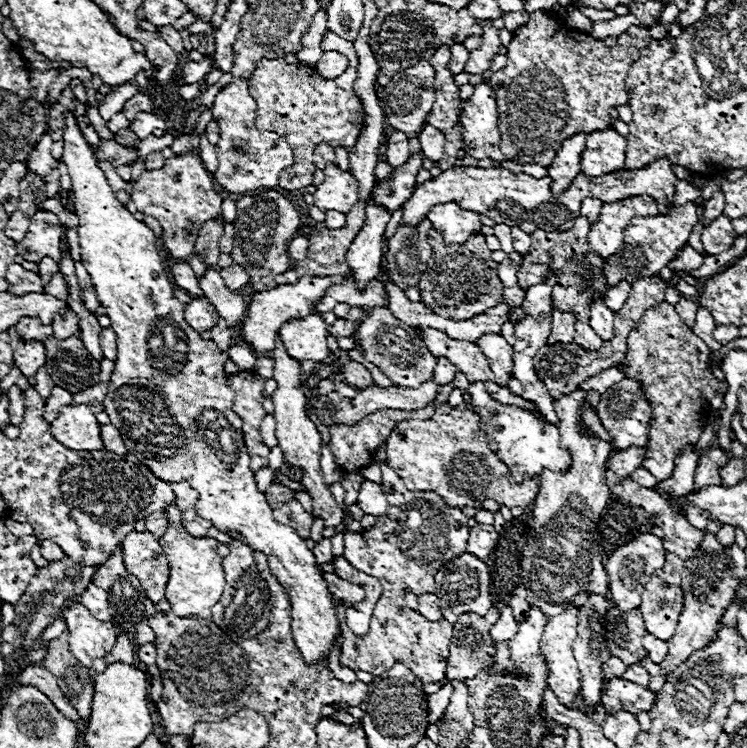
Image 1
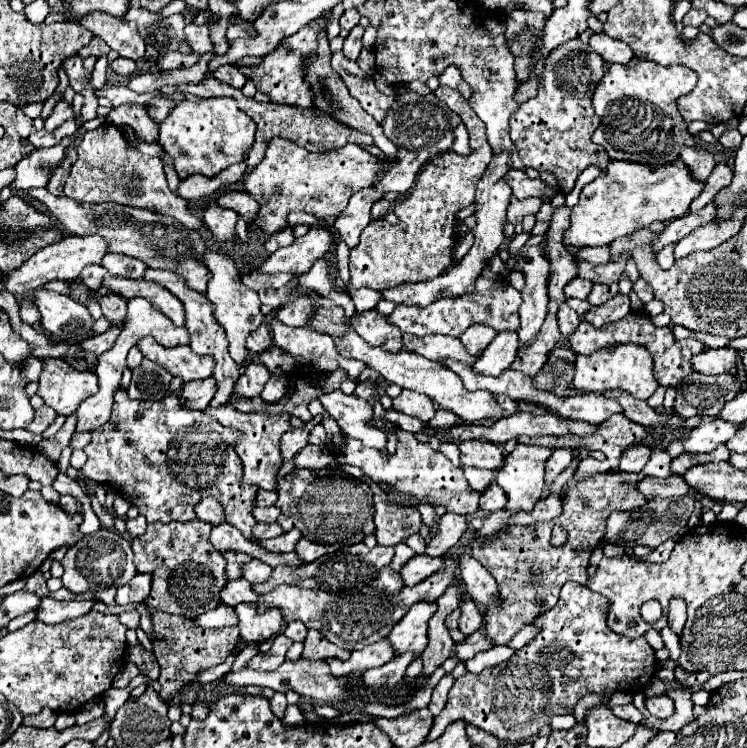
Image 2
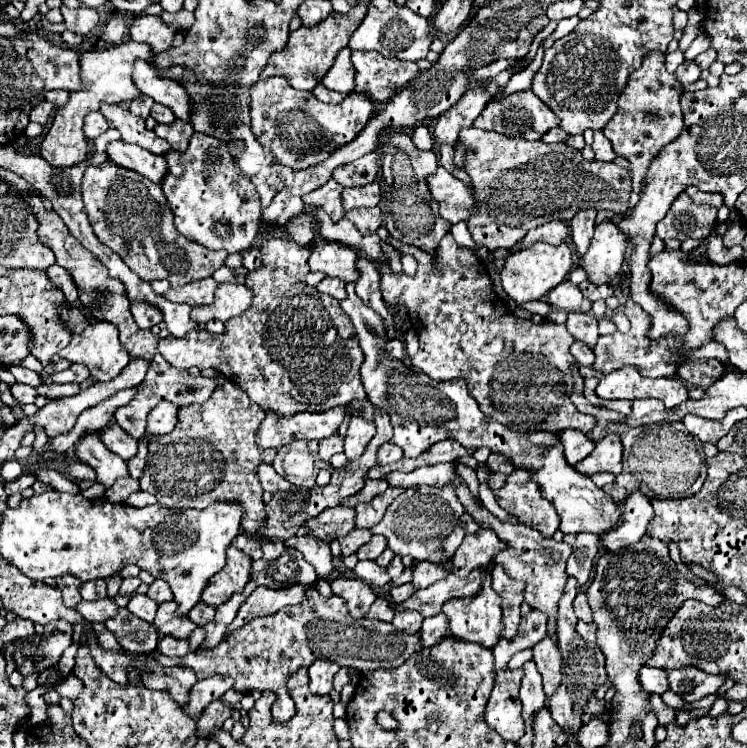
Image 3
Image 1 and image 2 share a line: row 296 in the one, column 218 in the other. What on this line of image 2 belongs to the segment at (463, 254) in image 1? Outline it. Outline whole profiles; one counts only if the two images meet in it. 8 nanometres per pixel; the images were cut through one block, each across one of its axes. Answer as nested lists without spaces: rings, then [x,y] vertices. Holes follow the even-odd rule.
[[[126,390],[114,394],[110,420],[92,430],[92,442],[84,448],[88,460],[82,474],[106,484],[138,508],[148,522],[168,524],[172,520],[194,520],[194,506],[200,498],[216,498],[228,514],[228,524],[238,528],[244,538],[254,540],[252,516],[258,486],[242,482],[240,458],[232,440],[240,438],[236,430],[220,426],[214,418],[180,406],[176,394],[160,402],[130,400]]]

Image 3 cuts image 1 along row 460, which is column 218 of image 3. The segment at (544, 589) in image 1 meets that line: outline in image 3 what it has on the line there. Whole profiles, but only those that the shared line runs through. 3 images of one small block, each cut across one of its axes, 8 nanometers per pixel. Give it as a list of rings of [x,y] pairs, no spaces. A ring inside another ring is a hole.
[[[230,546],[226,552],[226,566],[210,578],[202,600],[208,606],[216,608],[222,602],[226,602],[234,592],[242,592],[250,580],[250,566],[252,560],[236,546]]]

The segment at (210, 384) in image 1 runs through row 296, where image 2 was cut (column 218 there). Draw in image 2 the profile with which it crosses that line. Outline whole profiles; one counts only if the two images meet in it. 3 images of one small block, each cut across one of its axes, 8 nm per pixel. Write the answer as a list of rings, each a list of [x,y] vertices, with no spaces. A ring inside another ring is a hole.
[[[210,98],[200,102],[180,102],[170,110],[168,118],[158,126],[158,130],[158,144],[174,160],[174,170],[178,172],[180,180],[184,180],[190,174],[214,178],[230,164],[242,162],[244,154],[252,148],[256,124],[238,110],[232,98]]]

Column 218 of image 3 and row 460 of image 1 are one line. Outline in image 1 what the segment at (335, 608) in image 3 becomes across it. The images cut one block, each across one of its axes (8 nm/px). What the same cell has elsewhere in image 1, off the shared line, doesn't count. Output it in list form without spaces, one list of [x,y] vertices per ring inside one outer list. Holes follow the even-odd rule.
[[[668,302],[646,310],[628,336],[628,352],[618,366],[626,368],[626,378],[640,382],[642,394],[652,406],[642,468],[650,470],[658,480],[670,478],[678,452],[684,446],[698,442],[698,436],[708,422],[712,398],[728,392],[728,384],[716,380],[708,370],[708,354],[710,350],[704,340],[682,324],[674,306]]]

